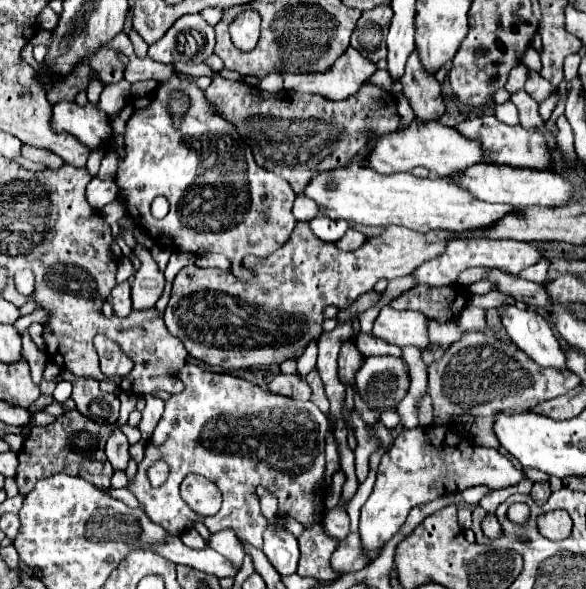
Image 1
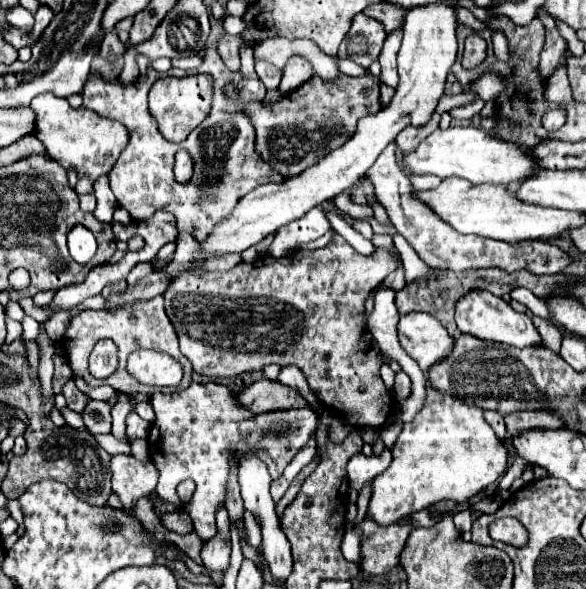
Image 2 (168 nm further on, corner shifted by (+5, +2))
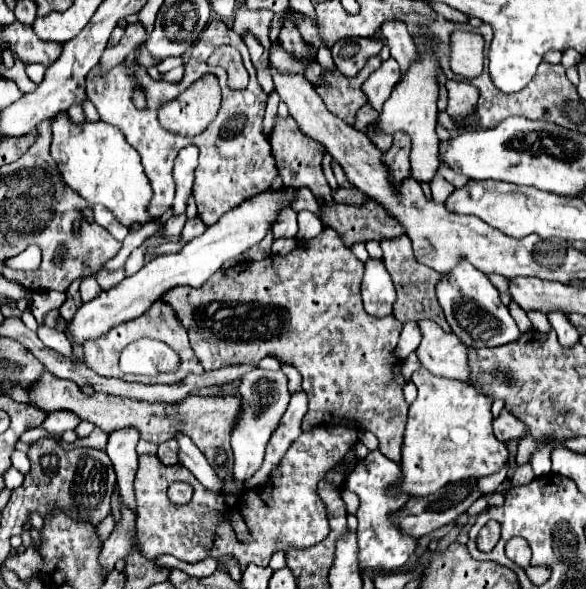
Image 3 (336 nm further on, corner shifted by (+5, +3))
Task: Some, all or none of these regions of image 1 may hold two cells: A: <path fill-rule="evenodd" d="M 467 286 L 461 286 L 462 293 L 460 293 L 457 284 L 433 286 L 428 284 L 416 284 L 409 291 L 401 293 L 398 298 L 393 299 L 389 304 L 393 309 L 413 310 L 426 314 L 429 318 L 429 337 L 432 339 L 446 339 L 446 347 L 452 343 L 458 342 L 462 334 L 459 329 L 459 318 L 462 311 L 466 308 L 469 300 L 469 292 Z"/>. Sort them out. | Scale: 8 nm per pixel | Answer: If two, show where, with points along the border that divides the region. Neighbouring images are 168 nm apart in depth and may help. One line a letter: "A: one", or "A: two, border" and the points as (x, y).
A: two, border (429, 320), (437, 320), (440, 323), (452, 321), (458, 324)

